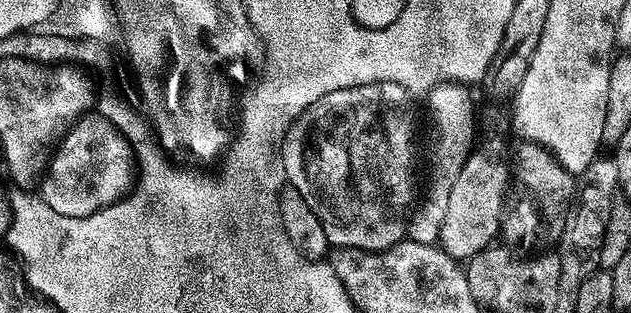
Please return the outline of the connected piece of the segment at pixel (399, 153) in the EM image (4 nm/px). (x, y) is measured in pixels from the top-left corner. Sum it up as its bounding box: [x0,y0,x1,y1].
[278,85,412,253]

